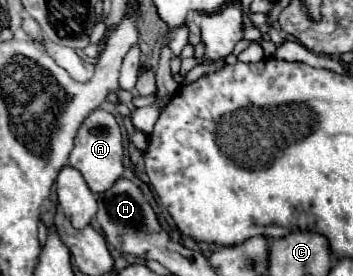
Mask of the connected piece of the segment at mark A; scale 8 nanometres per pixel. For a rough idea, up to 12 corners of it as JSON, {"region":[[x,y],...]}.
{"region":[[93,109],[75,135],[69,163],[93,193],[123,175],[115,117]]}

